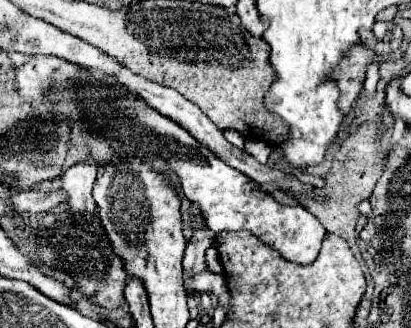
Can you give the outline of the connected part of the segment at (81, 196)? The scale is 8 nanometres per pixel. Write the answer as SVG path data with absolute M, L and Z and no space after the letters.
M88 158L72 168L68 168L62 176L62 192L66 194L66 206L72 214L94 214L96 204L92 198L92 186L96 182L96 162Z

